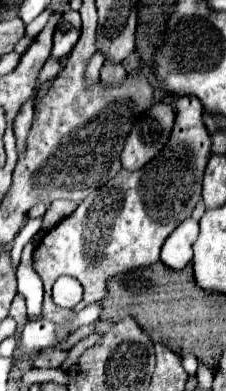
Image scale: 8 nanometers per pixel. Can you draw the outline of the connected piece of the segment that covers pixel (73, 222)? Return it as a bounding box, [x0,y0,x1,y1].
[32,96,210,326]

